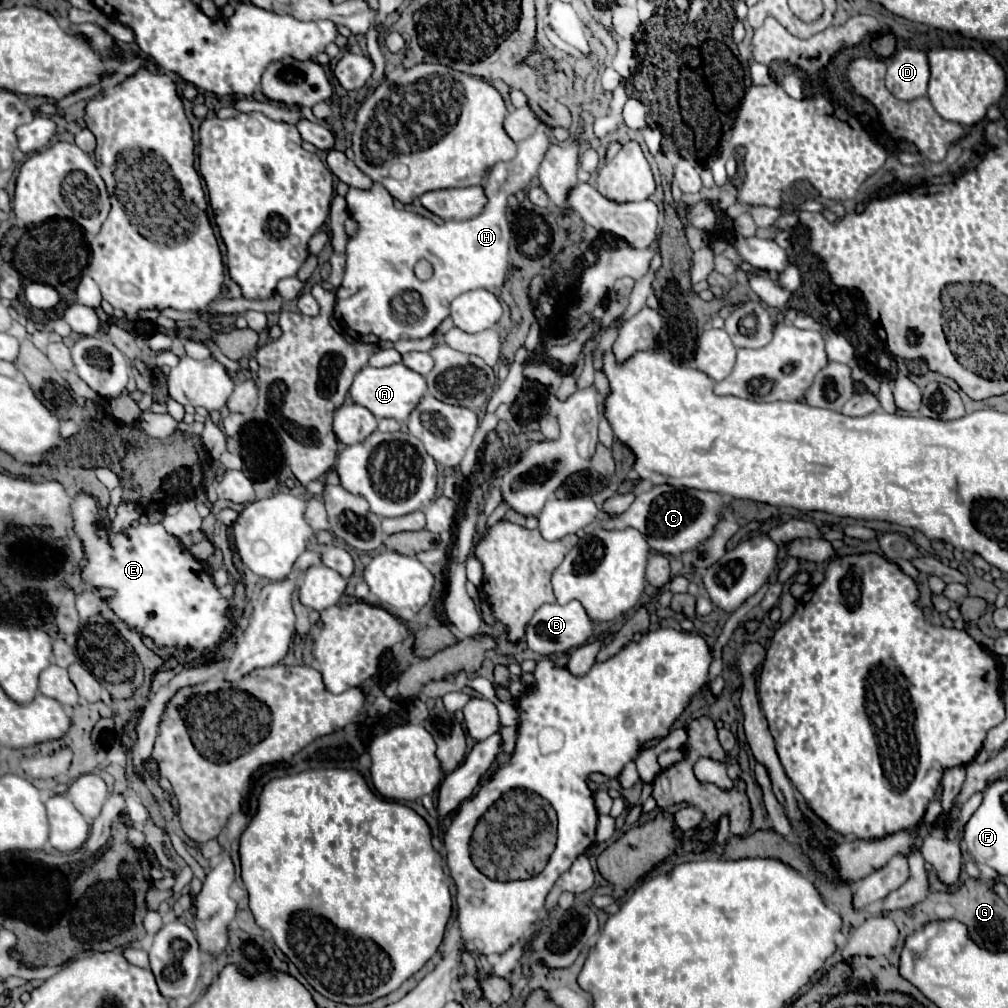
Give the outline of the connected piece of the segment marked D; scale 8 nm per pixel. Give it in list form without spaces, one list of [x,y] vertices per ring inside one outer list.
[[[901,49],[887,61],[887,89],[905,101],[913,101],[927,93],[929,61],[919,49]]]

